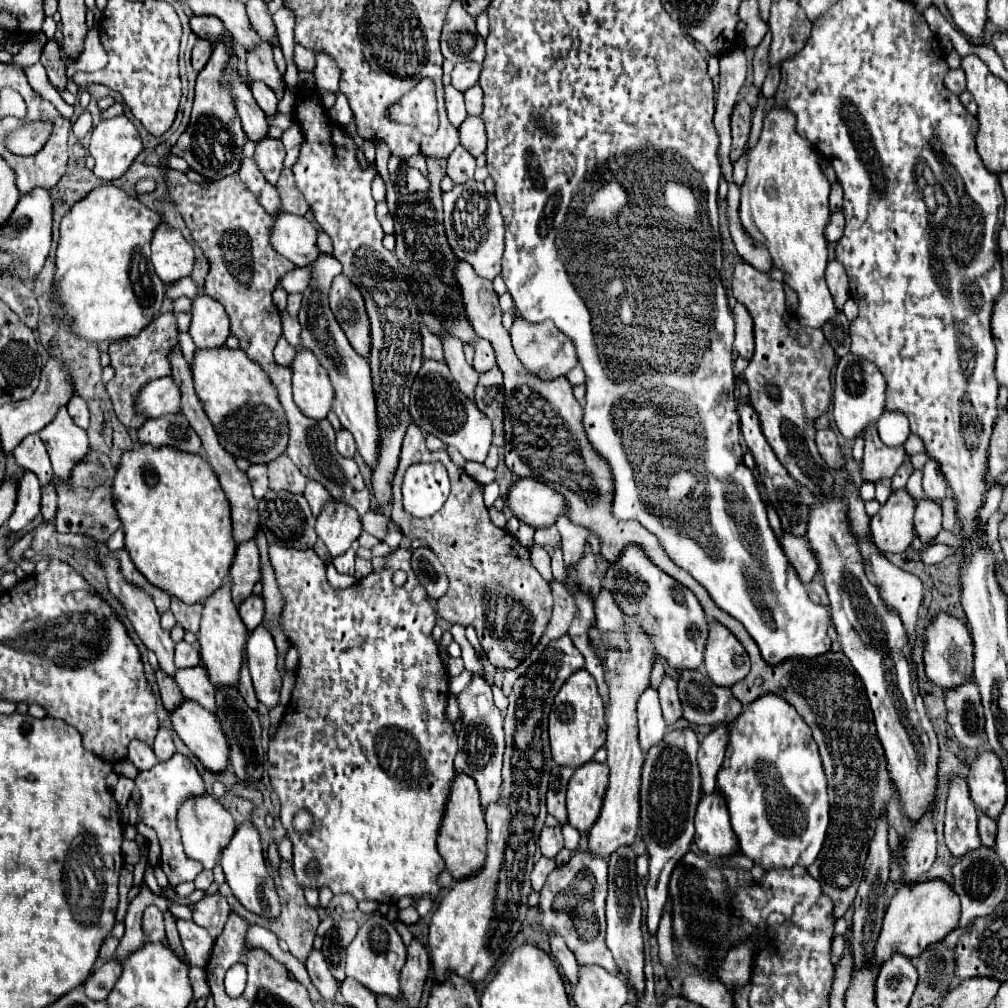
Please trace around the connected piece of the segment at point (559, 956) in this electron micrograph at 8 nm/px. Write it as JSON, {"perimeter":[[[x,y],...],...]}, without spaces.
{"perimeter":[[[550,933],[550,951],[560,967],[564,981],[571,986],[574,985],[574,977],[578,973],[578,963],[558,933]]]}

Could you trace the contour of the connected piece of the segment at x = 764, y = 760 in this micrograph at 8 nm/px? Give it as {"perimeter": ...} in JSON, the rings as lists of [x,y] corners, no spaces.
{"perimeter":[[[766,695],[744,707],[738,719],[730,723],[730,741],[726,759],[718,771],[718,787],[726,797],[732,813],[732,829],[738,837],[740,851],[764,869],[802,865],[810,867],[818,857],[826,829],[830,823],[830,805],[826,791],[826,775],[818,755],[818,745],[812,741],[810,727],[802,721],[792,705],[778,695]]]}

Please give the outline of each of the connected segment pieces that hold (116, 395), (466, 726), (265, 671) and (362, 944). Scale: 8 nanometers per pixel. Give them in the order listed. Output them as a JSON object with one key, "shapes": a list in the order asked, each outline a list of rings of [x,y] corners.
{"shapes":[[[[164,313],[158,315],[140,335],[136,337],[128,337],[128,339],[120,339],[120,341],[112,341],[108,347],[108,355],[112,359],[112,367],[116,371],[114,379],[108,381],[106,389],[110,393],[110,399],[114,403],[114,411],[116,417],[120,419],[122,425],[130,427],[130,429],[140,429],[142,423],[148,419],[146,415],[142,415],[136,409],[136,399],[140,389],[160,377],[168,377],[170,375],[170,361],[168,361],[168,353],[172,349],[180,347],[178,343],[178,325],[176,325],[176,317],[174,313]]],[[[474,675],[470,685],[458,695],[458,707],[464,713],[464,721],[458,733],[458,755],[454,767],[458,773],[466,773],[476,781],[480,793],[480,805],[486,809],[490,803],[498,801],[502,785],[502,753],[504,753],[504,731],[502,731],[502,713],[492,701],[490,685]]],[[[262,625],[250,633],[250,639],[246,643],[246,657],[258,701],[268,709],[276,707],[280,701],[282,675],[276,663],[274,639]]],[[[374,913],[356,933],[354,941],[346,949],[348,959],[346,959],[346,975],[358,979],[362,985],[366,985],[372,993],[376,995],[386,995],[390,999],[398,999],[402,995],[400,991],[400,969],[406,961],[406,947],[394,929],[392,923],[388,923],[386,917],[380,913]]]]}

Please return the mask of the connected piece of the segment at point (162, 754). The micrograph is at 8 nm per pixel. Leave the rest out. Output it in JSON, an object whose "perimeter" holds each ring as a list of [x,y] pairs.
{"perimeter":[[[160,727],[160,731],[158,731],[156,741],[154,741],[154,745],[152,745],[152,747],[154,747],[154,753],[156,753],[156,757],[158,757],[160,761],[170,759],[170,755],[176,751],[174,741],[172,741],[172,733],[170,733],[168,729]]]}

